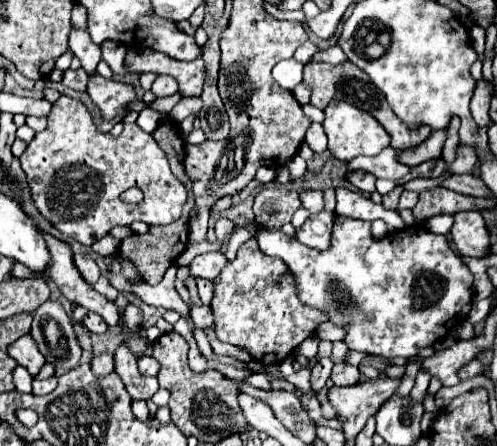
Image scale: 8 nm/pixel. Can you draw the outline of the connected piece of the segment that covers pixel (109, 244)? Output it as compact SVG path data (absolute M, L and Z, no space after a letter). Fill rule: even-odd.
M108 235L108 237L104 237L104 239L100 241L100 247L98 247L98 243L94 243L92 249L94 249L96 253L100 253L102 257L108 257L108 255L112 255L112 253L118 249L118 241ZM106 251L108 251L108 253L106 253Z

